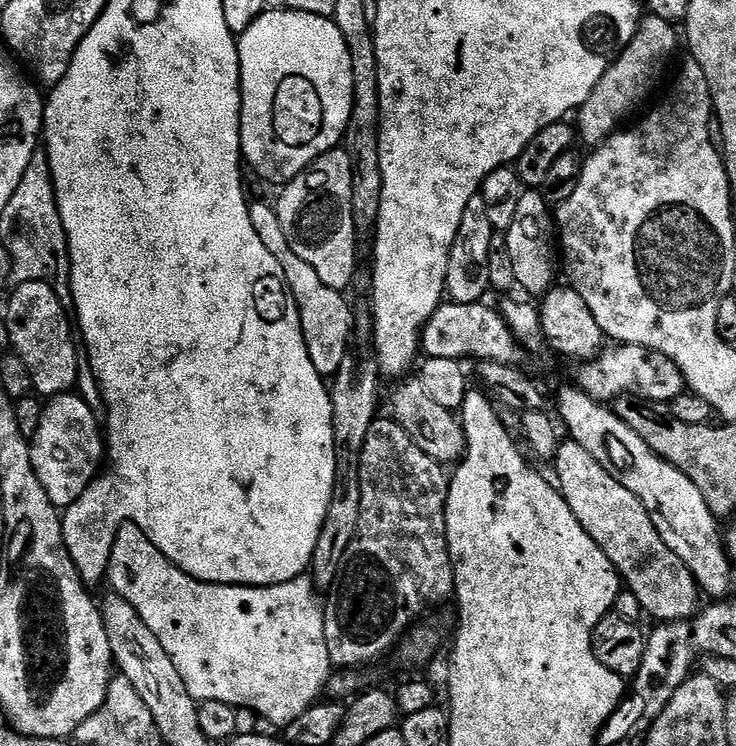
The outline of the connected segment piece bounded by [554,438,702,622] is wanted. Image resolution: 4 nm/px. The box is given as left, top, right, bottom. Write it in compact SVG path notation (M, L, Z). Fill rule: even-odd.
M571 438L565 439L557 448L554 467L555 483L570 510L574 510L574 518L578 518L582 530L598 542L602 554L610 558L623 587L638 598L643 611L652 615L656 622L692 619L702 604L700 588L682 558L678 558L678 554L662 542L662 534L654 530L646 506L642 506L622 482L602 470L598 458L586 454L586 450Z

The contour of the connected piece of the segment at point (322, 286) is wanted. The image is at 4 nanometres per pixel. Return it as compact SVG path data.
M253 203L250 207L250 222L254 222L254 230L258 230L258 238L278 258L278 266L282 266L282 274L286 274L288 288L292 292L294 302L298 306L298 318L302 322L302 334L306 338L306 350L310 354L310 362L314 362L314 370L325 378L335 377L344 361L349 357L348 338L354 334L354 308L348 305L347 295L338 290L330 290L322 278L307 262L302 262L294 250L290 250L290 242L286 242L286 234L282 234L282 222L278 222L275 207L269 204Z

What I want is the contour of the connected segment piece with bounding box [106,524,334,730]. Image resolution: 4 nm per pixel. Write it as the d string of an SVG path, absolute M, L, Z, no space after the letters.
M124 524L118 530L112 547L106 580L107 583L112 583L111 591L115 595L121 596L126 602L130 602L130 606L138 612L142 622L146 622L146 626L150 628L154 638L158 638L158 642L162 644L162 650L166 650L170 662L174 662L178 674L182 674L182 682L186 682L186 690L198 702L206 700L226 702L231 708L237 710L249 708L250 711L257 712L262 719L277 724L277 729L283 730L290 722L294 722L294 718L302 718L302 714L306 714L306 710L310 710L313 704L323 697L320 695L329 687L334 675L334 665L330 658L330 650L326 650L324 609L321 597L316 597L318 589L307 575L294 578L290 582L275 584L269 588L244 588L241 584L207 584L196 580L193 576L187 576L181 568L171 564L166 558L166 554L162 554L162 550L158 550L158 546L154 546L154 542L150 542L148 535L138 525Z

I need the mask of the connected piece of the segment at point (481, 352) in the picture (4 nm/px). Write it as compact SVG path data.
M488 302L478 304L441 303L438 310L426 322L420 334L420 347L427 358L450 358L463 361L469 356L475 362L493 360L503 364L519 365L522 349L508 328L503 315Z

